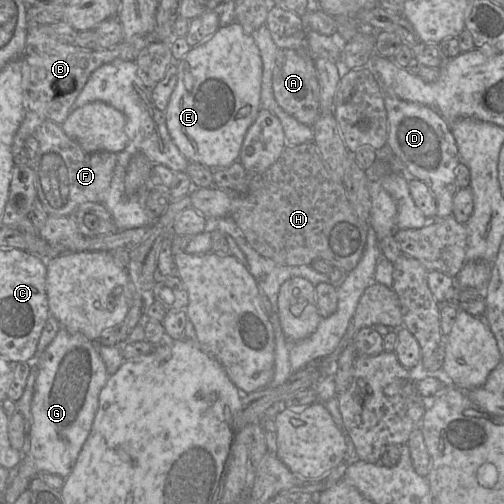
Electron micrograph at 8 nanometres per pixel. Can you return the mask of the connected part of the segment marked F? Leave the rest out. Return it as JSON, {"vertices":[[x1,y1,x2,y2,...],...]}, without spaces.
{"vertices":[[45,120,33,135,38,141,38,151,31,168,34,172,34,186,37,199,48,216,63,217,80,204,102,203,105,199,117,163,117,153,87,153,62,130,61,125]]}

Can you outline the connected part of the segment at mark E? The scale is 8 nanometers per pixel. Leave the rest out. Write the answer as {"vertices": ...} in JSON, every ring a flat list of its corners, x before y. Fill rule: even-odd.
{"vertices":[[240,23,221,26,203,46,193,46,184,58,178,61,178,80,172,92,165,119,168,132,184,157,210,170,226,169,239,161,241,147,248,128,257,118,261,107,261,83,263,64,259,48,252,35,247,34],[250,106,248,115,238,117,238,111]]}

